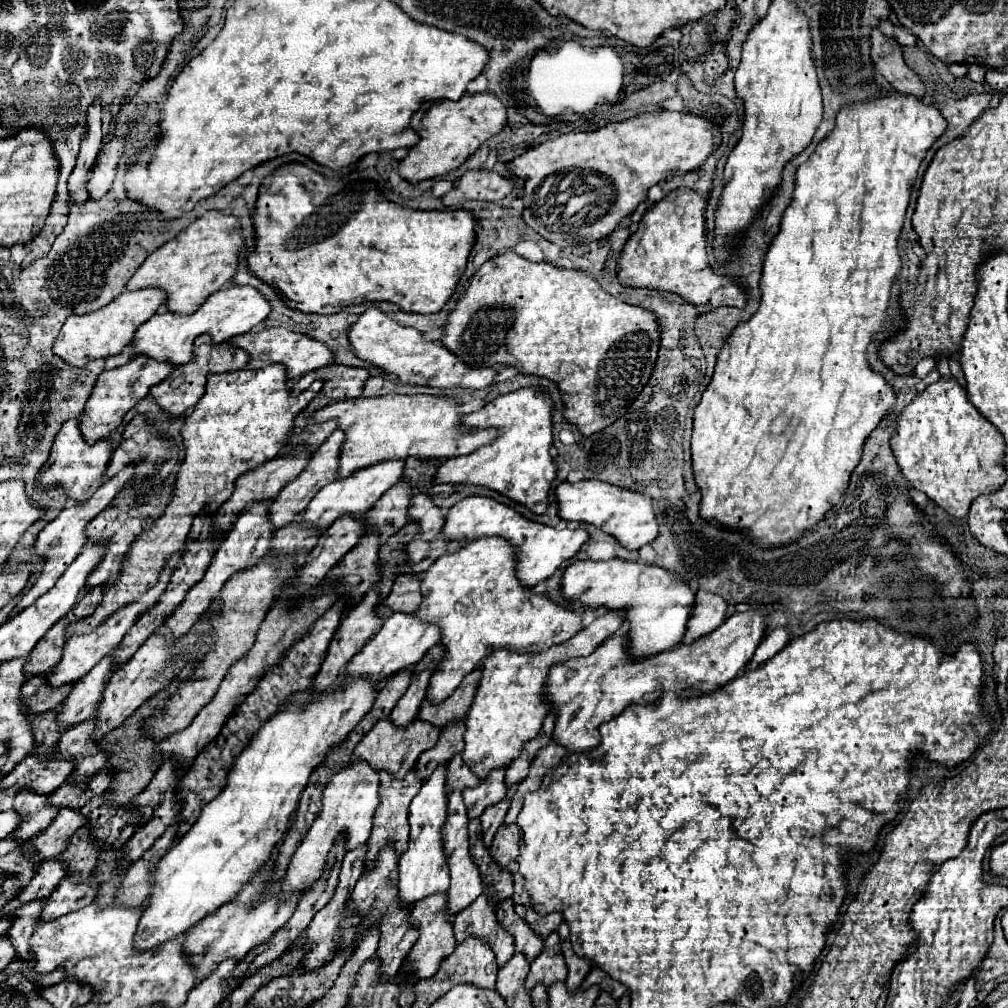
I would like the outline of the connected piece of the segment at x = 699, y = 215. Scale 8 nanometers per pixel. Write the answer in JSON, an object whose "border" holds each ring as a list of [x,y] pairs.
{"border":[[[687,187],[675,189],[659,203],[651,205],[617,259],[619,283],[625,287],[677,293],[691,305],[709,305],[713,309],[727,305],[743,309],[747,303],[745,291],[729,277],[715,275],[707,263],[705,205],[707,201]]]}

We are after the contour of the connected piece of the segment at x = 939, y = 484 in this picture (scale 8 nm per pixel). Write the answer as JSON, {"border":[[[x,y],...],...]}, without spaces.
{"border":[[[939,379],[937,383],[929,385],[921,395],[917,395],[911,405],[903,409],[903,413],[899,415],[899,427],[891,437],[891,449],[901,467],[903,477],[915,489],[923,491],[931,501],[935,501],[941,509],[945,509],[949,515],[957,519],[963,519],[969,513],[971,503],[979,495],[987,495],[1001,489],[1001,485],[1007,479],[1007,473],[1001,465],[1005,441],[985,417],[977,415],[975,407],[967,401],[965,389],[955,379]]]}

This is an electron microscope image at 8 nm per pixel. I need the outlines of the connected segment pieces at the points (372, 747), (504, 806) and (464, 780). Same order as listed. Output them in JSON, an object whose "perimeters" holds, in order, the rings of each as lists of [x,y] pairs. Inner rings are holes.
{"perimeters":[[[[381,719],[377,721],[377,725],[359,741],[357,749],[353,751],[353,757],[359,759],[359,761],[365,761],[369,763],[375,771],[381,771],[385,769],[387,773],[391,773],[395,779],[403,779],[417,763],[419,755],[427,749],[431,749],[437,739],[439,739],[439,733],[441,729],[433,727],[431,723],[423,723],[419,719],[415,719],[409,727],[405,729],[397,729],[389,719]]],[[[513,785],[513,787],[507,791],[505,801],[501,801],[501,803],[497,803],[497,805],[491,805],[491,809],[487,809],[487,811],[481,815],[481,827],[483,827],[483,843],[485,843],[485,847],[491,847],[497,829],[503,825],[505,813],[507,813],[507,809],[509,809],[509,805],[511,805],[511,799],[513,799],[515,791],[517,791],[517,785]]],[[[461,755],[453,757],[453,763],[447,765],[447,795],[453,791],[463,791],[467,787],[477,787],[481,781],[473,775],[473,771],[463,763]]]]}

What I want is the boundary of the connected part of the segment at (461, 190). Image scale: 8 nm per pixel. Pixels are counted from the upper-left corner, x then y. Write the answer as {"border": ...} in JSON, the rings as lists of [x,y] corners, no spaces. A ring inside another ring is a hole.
{"border":[[[467,171],[463,173],[455,183],[453,189],[441,197],[445,207],[459,207],[465,201],[477,199],[477,201],[499,201],[505,195],[509,195],[513,189],[513,183],[505,177],[501,177],[495,171]]]}

